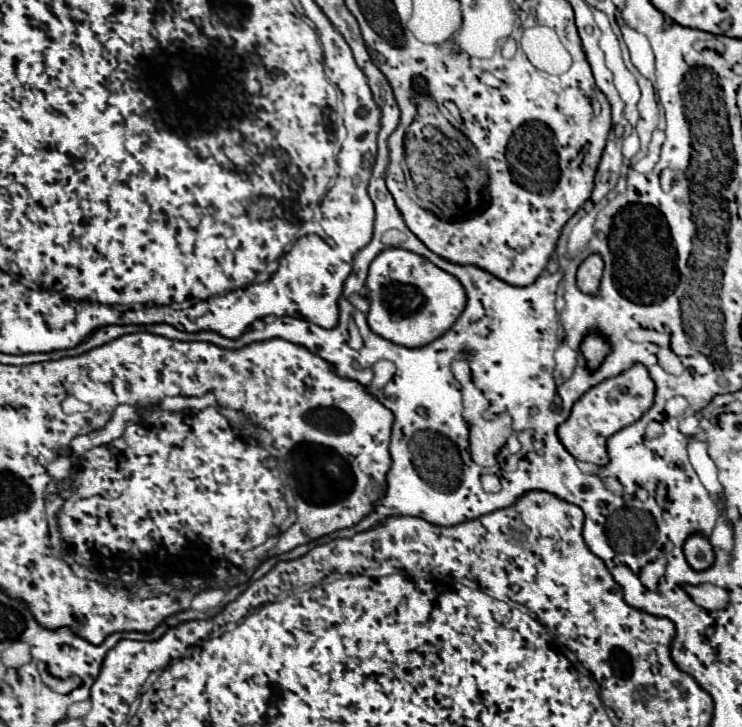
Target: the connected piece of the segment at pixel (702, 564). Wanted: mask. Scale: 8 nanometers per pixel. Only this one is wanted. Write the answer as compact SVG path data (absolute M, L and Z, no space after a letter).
M694 534L686 540L684 544L684 554L686 554L686 560L688 564L694 568L694 570L706 570L714 564L714 548L710 546L710 542L700 536L700 534Z

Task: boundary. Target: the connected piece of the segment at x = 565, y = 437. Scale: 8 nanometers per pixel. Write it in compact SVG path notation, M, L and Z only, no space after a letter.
M634 364L630 370L622 372L620 376L608 378L596 386L592 386L574 406L564 424L558 426L558 438L564 448L576 458L584 462L592 462L598 466L608 464L606 440L622 430L624 426L634 424L654 402L656 384L652 382L644 364Z

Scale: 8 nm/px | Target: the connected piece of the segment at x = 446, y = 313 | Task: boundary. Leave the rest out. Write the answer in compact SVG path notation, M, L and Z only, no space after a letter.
M388 248L372 260L366 288L370 302L366 320L370 330L404 348L426 346L440 338L466 306L466 292L452 274L404 248Z

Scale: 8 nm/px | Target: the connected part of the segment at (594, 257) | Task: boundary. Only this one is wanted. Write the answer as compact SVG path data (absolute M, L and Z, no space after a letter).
M590 254L578 268L578 288L584 294L598 294L604 262L598 254Z

